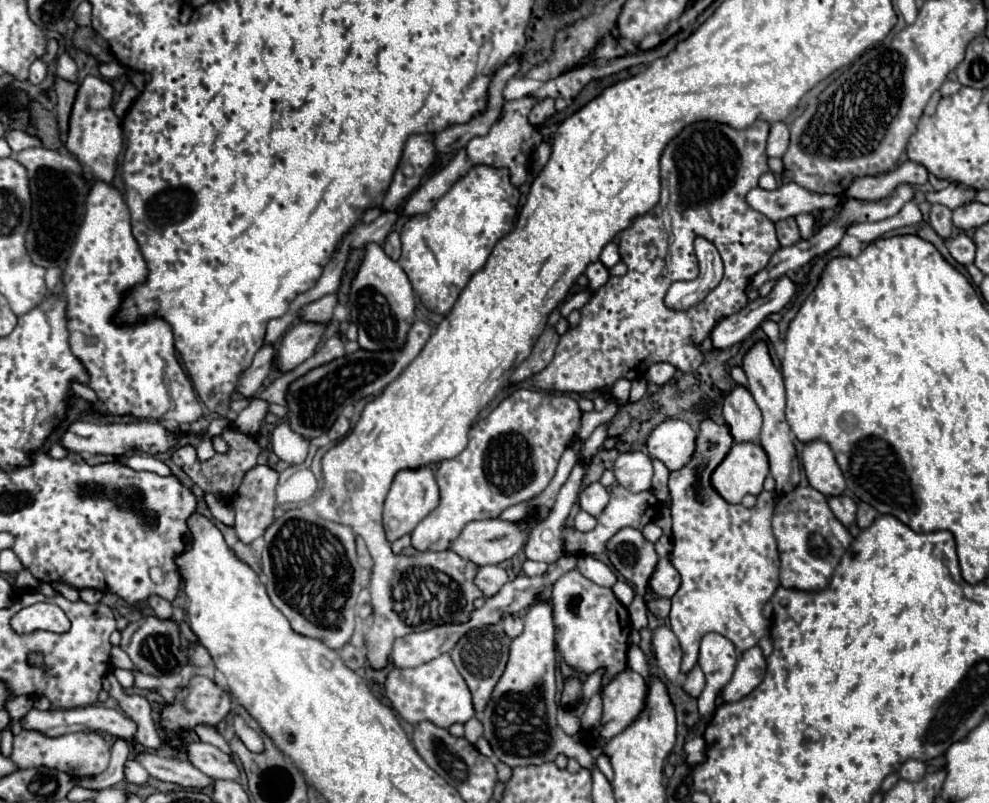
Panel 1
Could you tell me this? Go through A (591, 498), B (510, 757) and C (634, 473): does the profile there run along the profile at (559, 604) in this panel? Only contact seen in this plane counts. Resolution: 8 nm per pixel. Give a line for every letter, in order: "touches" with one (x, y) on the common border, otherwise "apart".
A: apart
B: touches (552, 611)
C: apart

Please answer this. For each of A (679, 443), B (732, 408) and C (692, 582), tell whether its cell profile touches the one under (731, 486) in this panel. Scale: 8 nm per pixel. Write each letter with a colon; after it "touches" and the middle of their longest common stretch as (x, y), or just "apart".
A: apart
B: touches (746, 441)
C: touches (715, 487)

